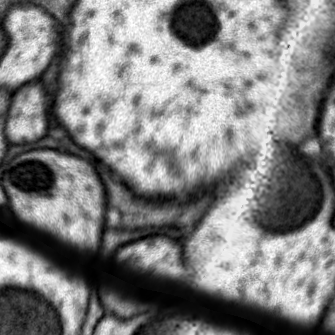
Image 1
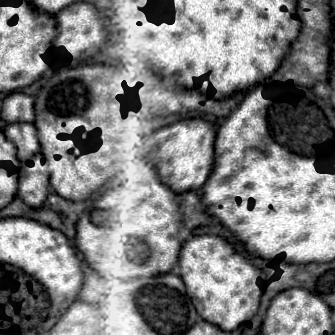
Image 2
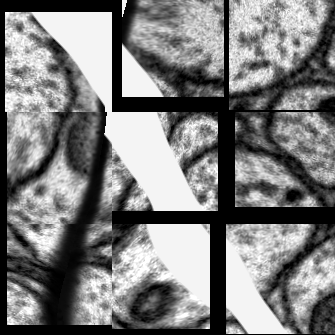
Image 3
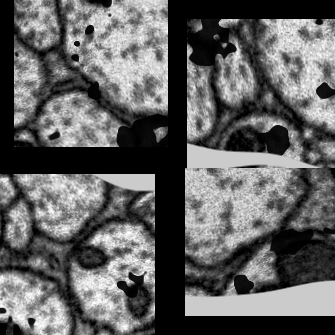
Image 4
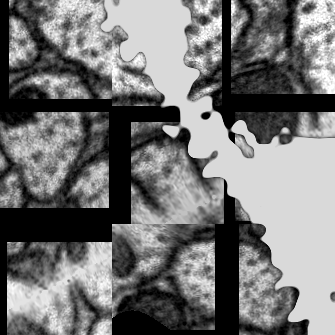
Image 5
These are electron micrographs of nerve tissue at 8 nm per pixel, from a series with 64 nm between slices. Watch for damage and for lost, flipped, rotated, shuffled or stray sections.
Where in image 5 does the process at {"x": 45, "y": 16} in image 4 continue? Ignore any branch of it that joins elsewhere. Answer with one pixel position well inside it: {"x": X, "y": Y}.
{"x": 166, "y": 168}

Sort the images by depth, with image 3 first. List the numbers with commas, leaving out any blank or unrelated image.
3, 1, 5, 2, 4

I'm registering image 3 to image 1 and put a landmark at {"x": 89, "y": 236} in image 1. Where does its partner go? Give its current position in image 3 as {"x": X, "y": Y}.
{"x": 285, "y": 131}

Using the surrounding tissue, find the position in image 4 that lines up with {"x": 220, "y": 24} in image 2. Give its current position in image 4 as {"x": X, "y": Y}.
{"x": 216, "y": 197}

